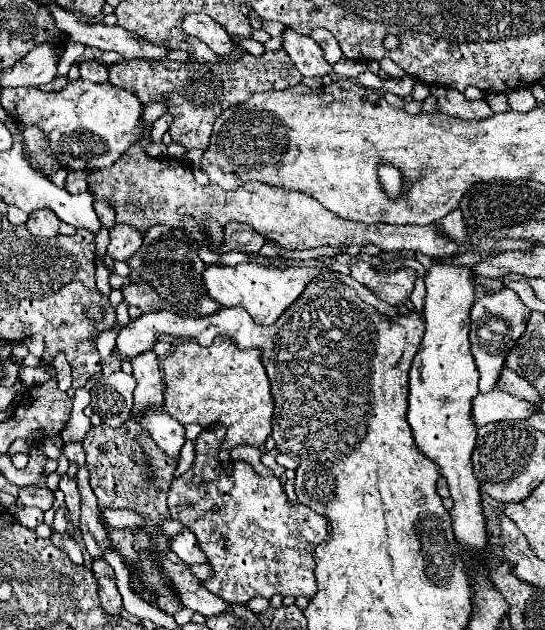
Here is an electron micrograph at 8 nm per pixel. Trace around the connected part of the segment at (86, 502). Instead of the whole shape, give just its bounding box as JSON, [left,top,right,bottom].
[77,466,115,560]

